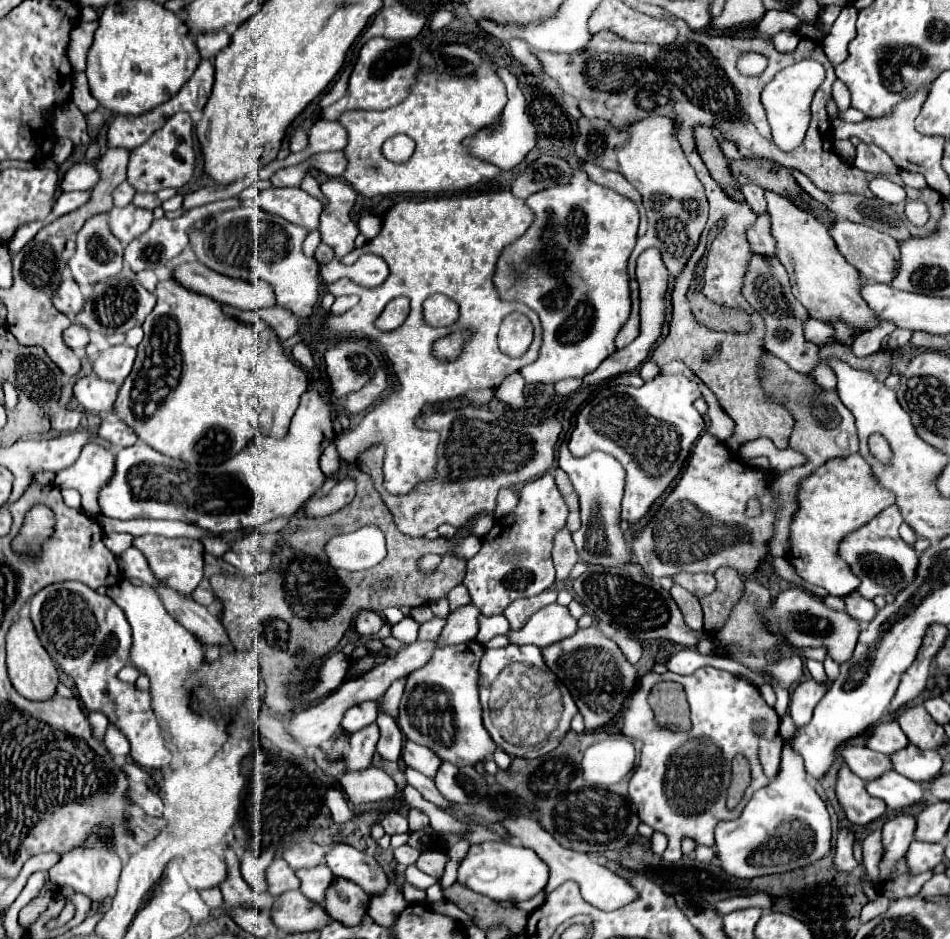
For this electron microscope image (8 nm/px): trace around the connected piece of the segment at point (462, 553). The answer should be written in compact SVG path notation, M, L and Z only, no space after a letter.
M465 535L465 537L457 543L455 555L457 555L457 557L463 557L463 559L471 559L473 555L477 555L479 549L481 549L481 539L475 537L475 535Z

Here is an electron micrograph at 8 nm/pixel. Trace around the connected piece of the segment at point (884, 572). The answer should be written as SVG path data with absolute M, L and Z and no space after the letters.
M891 505L889 509L881 511L869 525L851 533L841 543L841 557L851 565L853 573L861 579L861 585L857 591L865 599L873 599L877 595L887 595L887 593L897 595L909 583L913 583L913 575L915 575L917 563L919 563L919 555L911 545L907 545L899 537L899 525L901 523L903 523L903 517L899 513L899 507Z

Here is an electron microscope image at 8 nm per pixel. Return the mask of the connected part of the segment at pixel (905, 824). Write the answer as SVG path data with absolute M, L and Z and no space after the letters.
M905 810L883 825L881 839L883 839L885 855L881 857L881 879L887 881L891 877L895 865L907 853L909 843L913 841L913 833L915 833L915 817Z

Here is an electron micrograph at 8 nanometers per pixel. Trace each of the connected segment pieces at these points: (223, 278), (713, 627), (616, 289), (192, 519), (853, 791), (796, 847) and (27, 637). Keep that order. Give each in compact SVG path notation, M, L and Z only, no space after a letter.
M199 261L177 265L173 277L191 291L209 295L237 309L265 309L277 305L269 283L229 279L227 275L217 275L217 271L209 271L209 267Z
M723 567L715 571L717 589L701 599L701 607L705 613L705 631L719 631L731 615L733 605L739 601L741 593L745 593L743 581L735 569Z
M577 169L573 173L573 179L569 185L557 185L553 189L545 189L541 193L533 193L527 201L525 201L531 209L533 209L533 223L531 227L519 237L515 239L513 243L509 243L507 247L503 247L499 259L497 259L497 267L495 267L495 275L493 275L493 283L497 287L497 293L501 295L503 301L517 301L517 303L523 303L527 305L529 309L533 309L539 319L541 319L541 327L543 327L543 345L541 345L541 351L539 351L539 359L533 361L531 365L523 367L521 369L521 375L525 379L525 383L557 383L561 379L567 379L567 377L585 377L587 373L595 371L599 367L599 363L603 359L607 359L613 351L615 351L615 337L619 333L619 329L625 325L625 321L629 319L629 313L631 313L631 299L629 299L629 275L627 275L627 259L635 247L635 239L637 239L637 227L639 227L639 213L637 213L637 207L633 201L629 201L627 197L611 191L611 189L605 189L597 183L593 183L585 171Z
M307 389L301 395L299 409L291 419L285 439L271 439L265 435L257 435L251 439L245 451L239 451L233 459L223 461L221 465L183 463L179 459L161 455L143 441L137 441L133 447L121 449L117 455L113 479L107 483L107 487L101 489L99 505L103 515L113 519L137 519L137 517L177 519L185 523L195 523L213 533L239 531L245 527L257 529L275 519L277 515L295 515L303 507L303 503L321 489L321 485L325 483L325 475L319 469L319 457L321 449L325 449L325 445L331 443L333 437L335 433L331 427L329 401L323 399L319 391Z
M843 765L837 779L837 799L853 825L867 825L885 813L885 803L865 791L865 781Z
M789 747L783 749L779 775L767 787L755 791L741 817L717 825L715 849L721 867L741 879L801 869L831 851L831 821L825 803L809 785L803 759Z
M19 617L13 621L9 633L7 633L7 669L11 685L19 695L23 695L29 701L47 701L55 695L55 689L59 685L59 671L49 653L43 649L33 623L29 617Z

